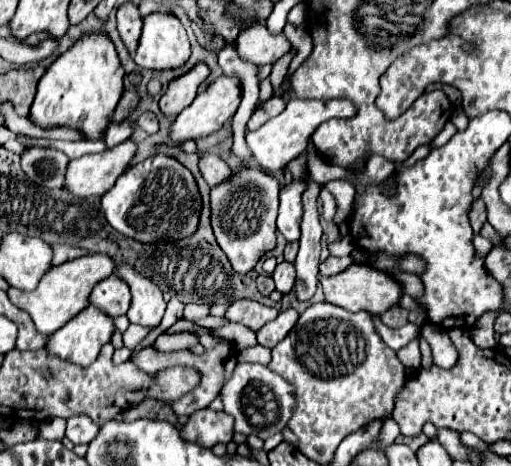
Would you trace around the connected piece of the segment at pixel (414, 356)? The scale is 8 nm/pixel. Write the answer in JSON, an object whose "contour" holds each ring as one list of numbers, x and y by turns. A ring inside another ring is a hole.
{"contour":[[413,340,405,348,401,348,397,352,397,358,403,362,403,366,406,368,419,368,421,366,419,340]]}

